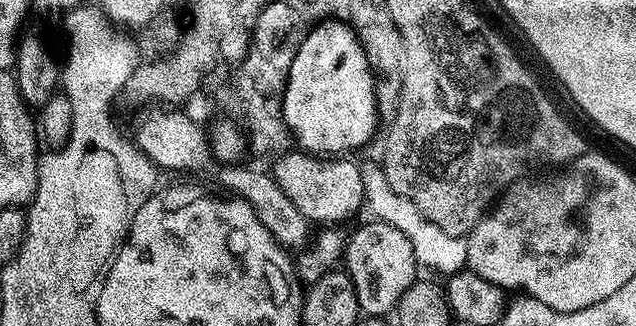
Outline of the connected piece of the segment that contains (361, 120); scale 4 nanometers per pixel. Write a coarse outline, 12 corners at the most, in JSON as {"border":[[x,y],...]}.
{"border":[[346,23],[300,43],[279,114],[305,152],[376,131],[374,68]]}

